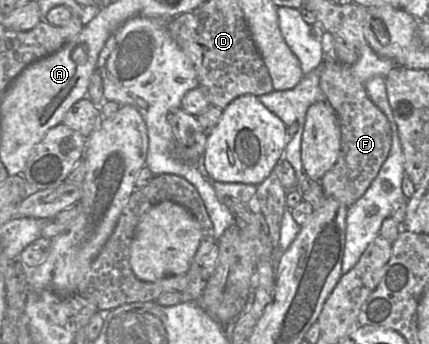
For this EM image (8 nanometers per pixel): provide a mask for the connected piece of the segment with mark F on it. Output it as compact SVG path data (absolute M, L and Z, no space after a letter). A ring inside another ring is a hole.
M333 55L327 56L322 64L320 87L338 117L341 130L337 161L320 182L326 196L350 207L364 195L387 159L392 143L391 127L386 115L368 96L365 85Z

